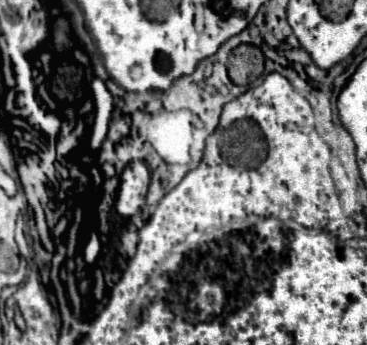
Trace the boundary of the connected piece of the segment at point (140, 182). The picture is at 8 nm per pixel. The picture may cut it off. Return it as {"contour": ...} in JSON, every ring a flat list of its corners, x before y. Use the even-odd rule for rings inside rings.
{"contour":[[132,161,120,175,118,201,115,203,115,211,122,217,128,218,141,210,141,203,145,198,150,184,151,173,146,163]]}

